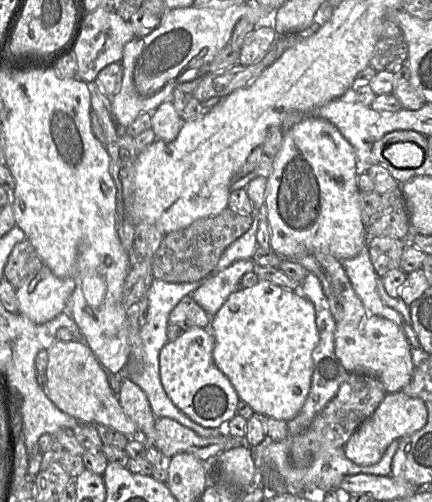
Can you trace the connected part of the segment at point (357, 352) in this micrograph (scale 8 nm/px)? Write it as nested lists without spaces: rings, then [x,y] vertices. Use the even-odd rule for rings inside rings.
[[[322,253],[306,254],[306,255],[300,257],[298,259],[285,259],[285,260],[296,261],[301,266],[303,266],[306,270],[308,270],[310,273],[314,273],[320,279],[322,287],[323,287],[323,291],[324,291],[325,296],[326,296],[328,303],[329,303],[330,311],[331,311],[332,315],[334,317],[334,320],[335,320],[334,351],[335,351],[336,357],[338,358],[338,360],[340,361],[342,366],[350,374],[369,374],[369,375],[376,377],[377,379],[379,379],[381,381],[381,383],[383,384],[383,386],[385,388],[385,391],[388,394],[402,391],[404,389],[404,387],[407,386],[409,384],[409,382],[411,381],[414,369],[416,368],[412,363],[412,358],[411,358],[412,348],[407,341],[402,328],[400,326],[396,325],[395,323],[393,323],[392,321],[389,321],[385,318],[382,318],[382,317],[379,317],[376,315],[373,315],[372,313],[370,313],[369,311],[367,311],[364,308],[362,302],[360,301],[360,299],[356,295],[356,293],[355,293],[355,291],[351,285],[351,282],[350,282],[350,280],[346,274],[346,271],[342,265],[342,262],[340,260],[334,258],[331,255],[326,255],[326,254],[322,254]]]

